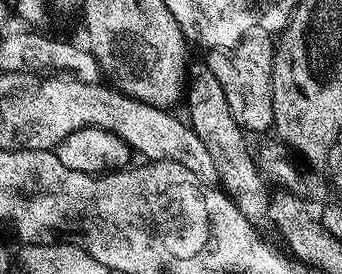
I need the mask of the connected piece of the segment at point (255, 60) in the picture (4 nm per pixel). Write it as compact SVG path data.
M267 34L244 36L239 44L232 48L213 48L206 53L205 63L209 70L221 82L221 90L225 90L225 98L229 98L229 110L233 110L233 118L239 123L244 133L272 131L273 98L271 97L271 71L275 57L276 41Z

